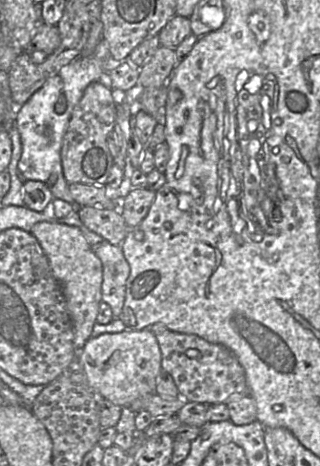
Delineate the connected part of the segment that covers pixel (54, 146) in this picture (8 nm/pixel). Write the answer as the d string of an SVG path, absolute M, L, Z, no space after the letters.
M106 40L99 42L92 56L82 56L73 59L63 66L57 74L50 77L21 107L17 108L16 126L20 135L22 146L21 157L18 161L18 171L25 180L41 181L51 191L54 198L61 199L78 207L69 191L69 183L64 178L61 164L61 148L64 134L67 130L71 113L78 104L86 87L92 83L106 79L109 67L115 64L111 60L108 43Z

